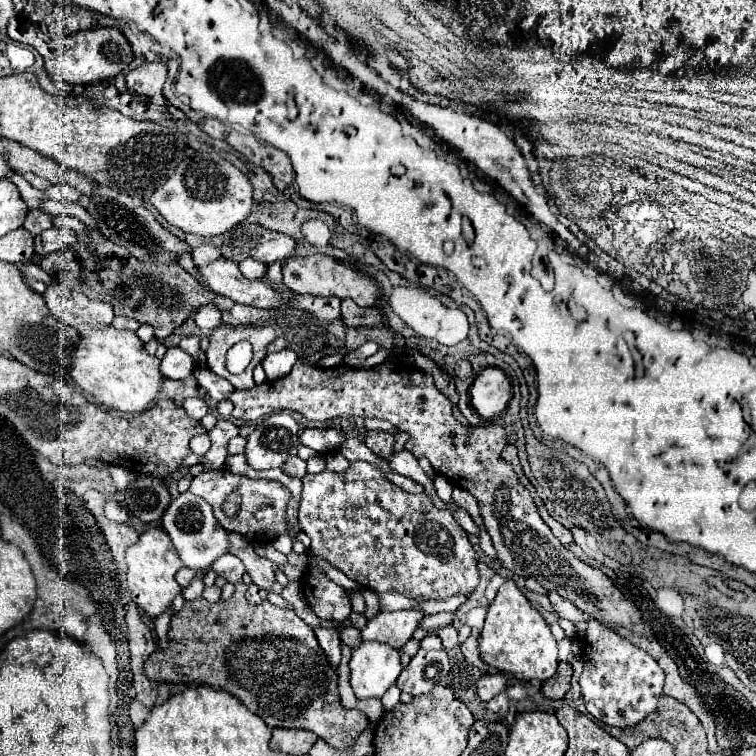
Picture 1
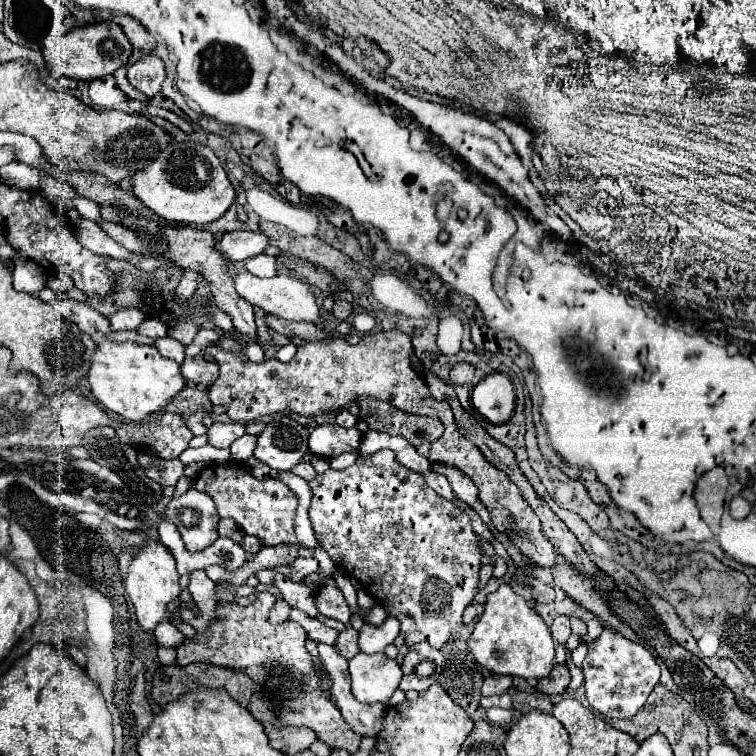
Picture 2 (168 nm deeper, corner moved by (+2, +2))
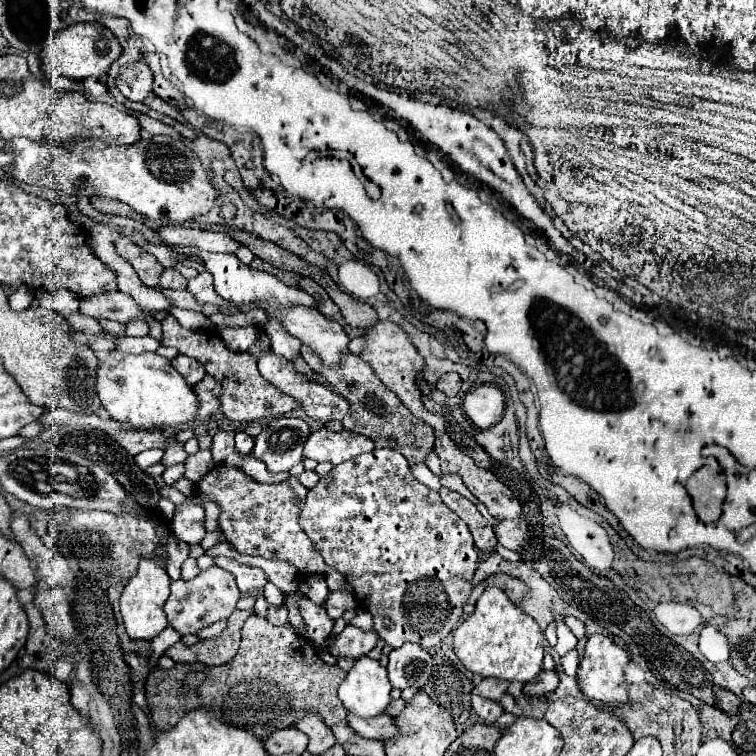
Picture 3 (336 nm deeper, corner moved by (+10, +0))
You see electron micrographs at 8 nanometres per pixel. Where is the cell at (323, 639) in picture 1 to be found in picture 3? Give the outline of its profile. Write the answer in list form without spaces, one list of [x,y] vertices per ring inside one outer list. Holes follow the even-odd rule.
[[[348,714],[348,724],[364,738],[374,738],[374,740],[388,740],[398,734],[398,726],[392,716],[380,714],[374,718],[358,718],[354,714]]]

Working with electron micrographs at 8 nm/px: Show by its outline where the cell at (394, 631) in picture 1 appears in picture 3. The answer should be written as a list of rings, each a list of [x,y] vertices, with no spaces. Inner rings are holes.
[[[346,626],[340,634],[336,634],[334,638],[334,644],[328,646],[328,652],[338,658],[338,656],[344,656],[344,658],[354,658],[358,660],[360,656],[368,654],[374,646],[376,646],[376,632],[370,630],[370,632],[364,632],[356,626]]]

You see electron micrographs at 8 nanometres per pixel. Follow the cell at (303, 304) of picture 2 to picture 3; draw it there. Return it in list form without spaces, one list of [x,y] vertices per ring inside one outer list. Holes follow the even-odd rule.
[[[296,306],[280,314],[280,320],[292,336],[300,338],[302,344],[322,360],[324,366],[340,366],[342,358],[350,352],[346,330],[338,322],[324,318],[316,308]]]

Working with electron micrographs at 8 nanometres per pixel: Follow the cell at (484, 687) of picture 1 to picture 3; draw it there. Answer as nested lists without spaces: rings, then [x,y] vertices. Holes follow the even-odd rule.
[[[484,678],[484,680],[474,688],[474,694],[484,696],[484,698],[488,698],[488,700],[500,702],[502,694],[506,692],[506,688],[508,688],[508,682],[506,682],[506,680],[500,680],[500,678]]]

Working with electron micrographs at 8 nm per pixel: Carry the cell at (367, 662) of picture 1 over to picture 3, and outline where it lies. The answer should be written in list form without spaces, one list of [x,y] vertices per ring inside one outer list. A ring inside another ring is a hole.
[[[368,656],[356,660],[338,688],[338,698],[344,708],[360,718],[374,718],[390,704],[390,680],[386,668]]]

